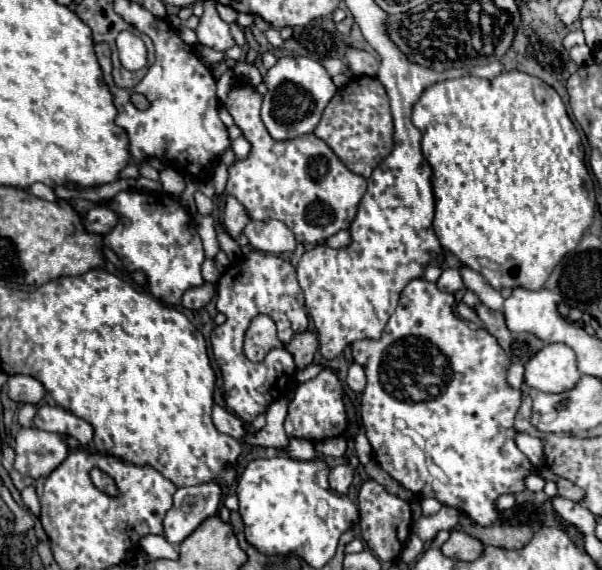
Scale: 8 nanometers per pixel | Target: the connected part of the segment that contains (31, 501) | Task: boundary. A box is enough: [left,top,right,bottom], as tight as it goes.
[23,485,41,515]

